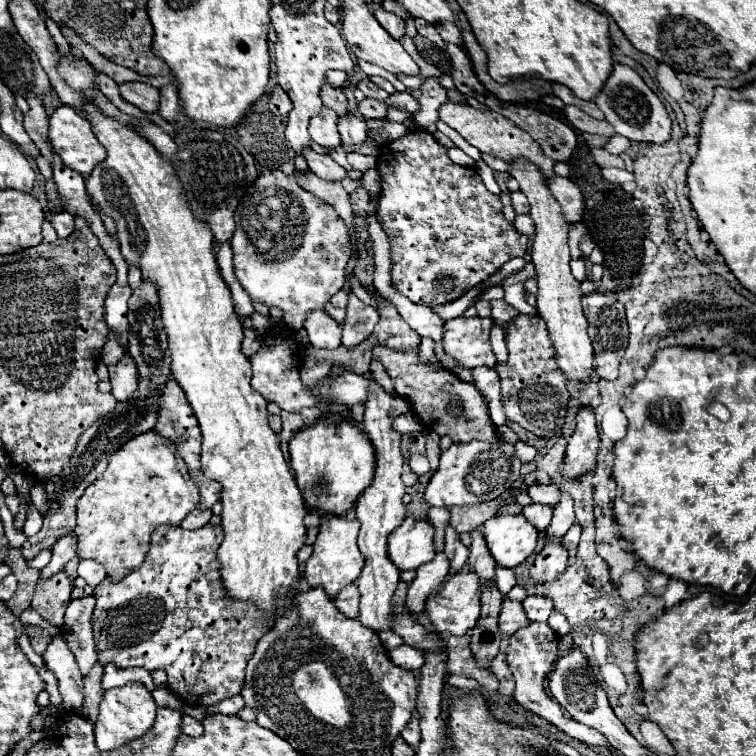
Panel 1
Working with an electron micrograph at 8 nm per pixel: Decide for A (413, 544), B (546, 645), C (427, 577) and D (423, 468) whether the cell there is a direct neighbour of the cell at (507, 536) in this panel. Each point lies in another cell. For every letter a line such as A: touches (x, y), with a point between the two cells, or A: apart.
A: apart
B: apart
C: apart
D: apart

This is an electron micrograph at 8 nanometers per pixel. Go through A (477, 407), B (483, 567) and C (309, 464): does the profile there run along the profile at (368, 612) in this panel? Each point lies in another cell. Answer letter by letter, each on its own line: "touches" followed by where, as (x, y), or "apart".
A: touches (406, 400)
B: apart
C: touches (373, 464)

